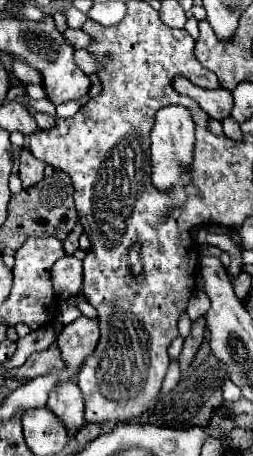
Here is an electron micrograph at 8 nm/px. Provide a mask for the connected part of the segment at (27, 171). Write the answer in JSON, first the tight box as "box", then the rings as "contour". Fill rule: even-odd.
{"box":[18,148,46,188],"contour":[[[24,148],[20,154],[20,170],[18,170],[22,186],[30,188],[30,186],[38,184],[44,176],[44,166],[46,164],[42,164],[42,160],[36,160],[34,156],[30,156],[30,150]]]}

